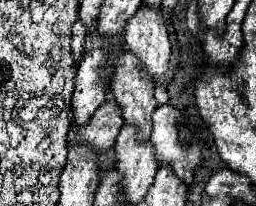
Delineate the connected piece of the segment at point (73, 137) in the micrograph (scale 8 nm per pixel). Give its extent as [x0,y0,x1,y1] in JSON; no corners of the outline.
[67,100,121,154]

